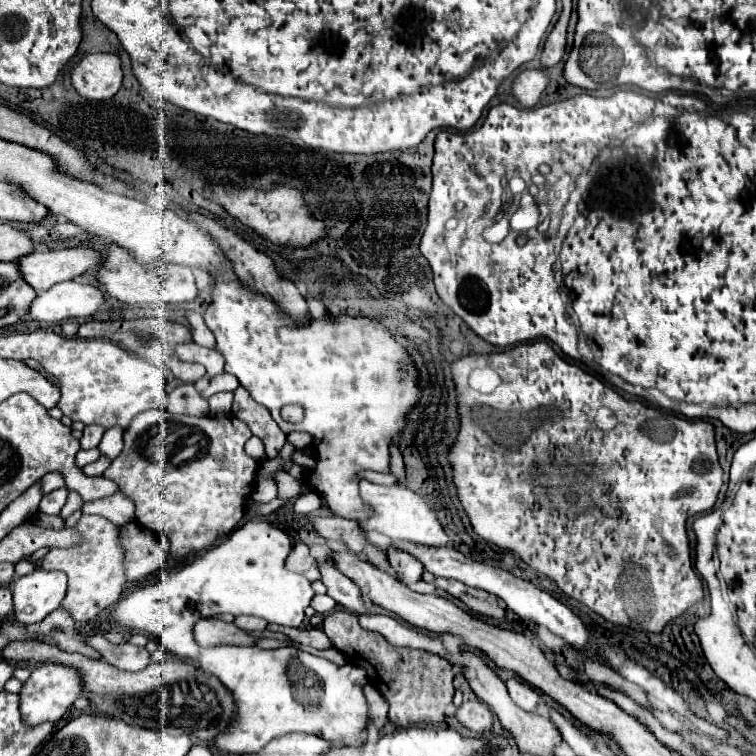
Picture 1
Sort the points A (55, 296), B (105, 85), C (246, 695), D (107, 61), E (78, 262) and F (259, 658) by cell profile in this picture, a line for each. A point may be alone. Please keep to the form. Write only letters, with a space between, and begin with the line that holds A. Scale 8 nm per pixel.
A
B D
C F
E

